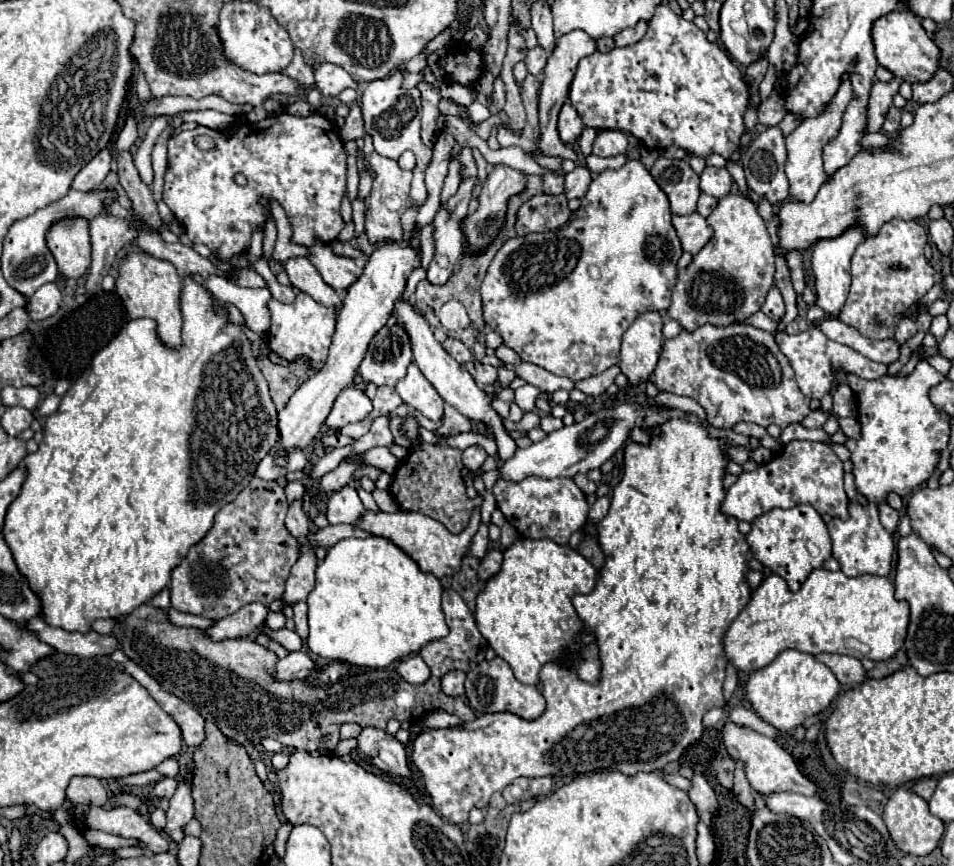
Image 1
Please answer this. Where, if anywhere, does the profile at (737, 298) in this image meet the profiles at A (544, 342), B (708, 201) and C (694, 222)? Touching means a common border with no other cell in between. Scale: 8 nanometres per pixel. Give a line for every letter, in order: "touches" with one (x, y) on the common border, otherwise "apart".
A: touches (671, 290)
B: touches (714, 208)
C: touches (710, 237)

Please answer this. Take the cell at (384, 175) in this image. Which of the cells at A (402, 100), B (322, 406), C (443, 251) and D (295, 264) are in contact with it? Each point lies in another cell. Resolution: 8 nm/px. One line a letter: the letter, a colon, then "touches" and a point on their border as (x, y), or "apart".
A: touches (377, 152)
B: touches (389, 239)
C: apart
D: apart

